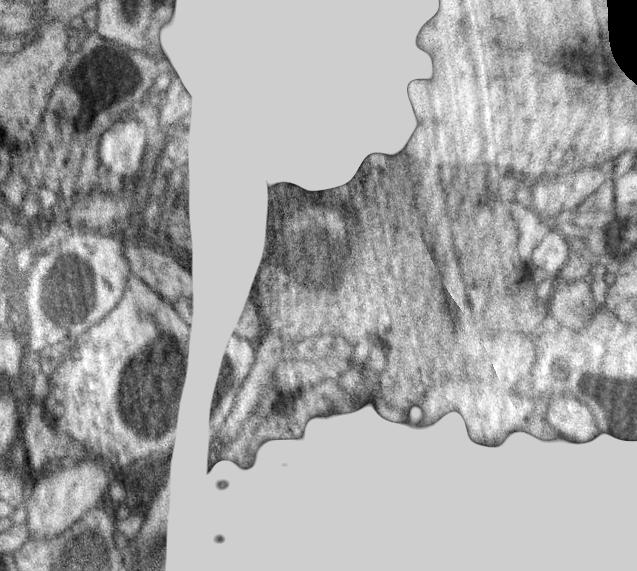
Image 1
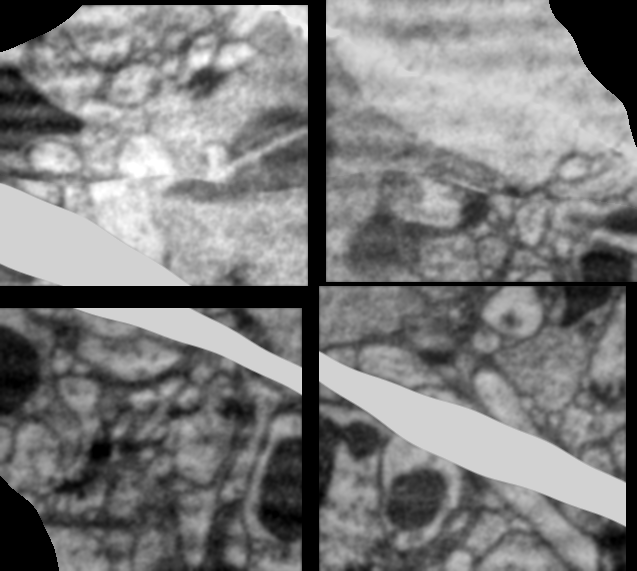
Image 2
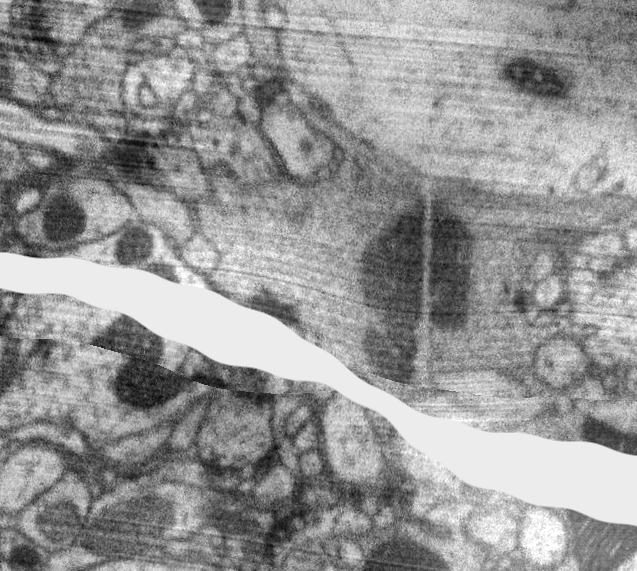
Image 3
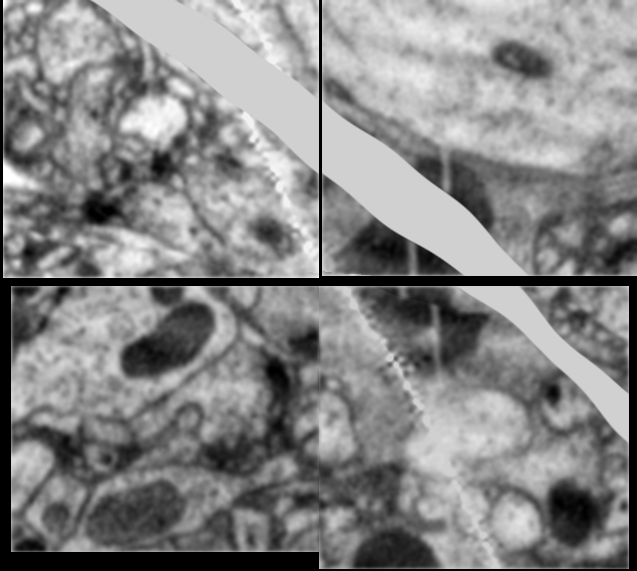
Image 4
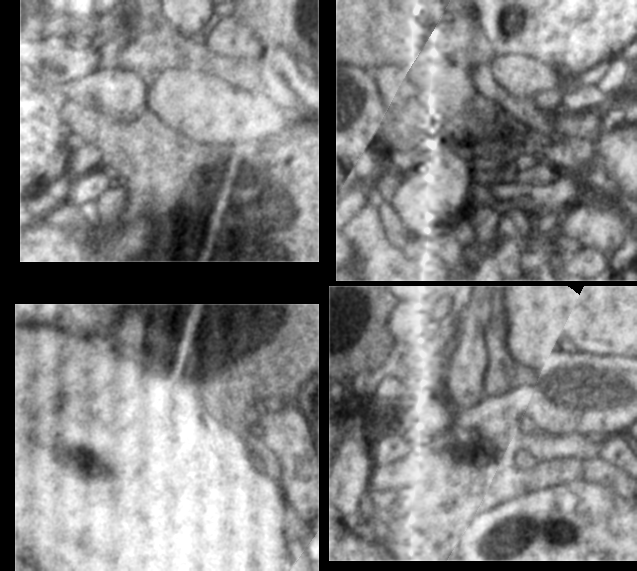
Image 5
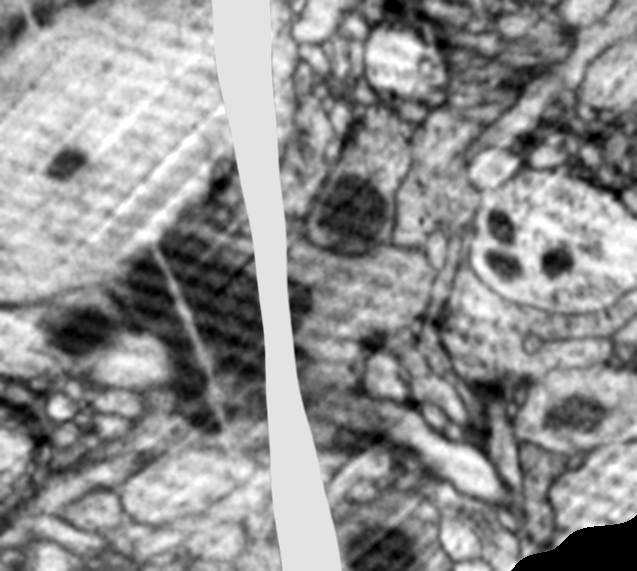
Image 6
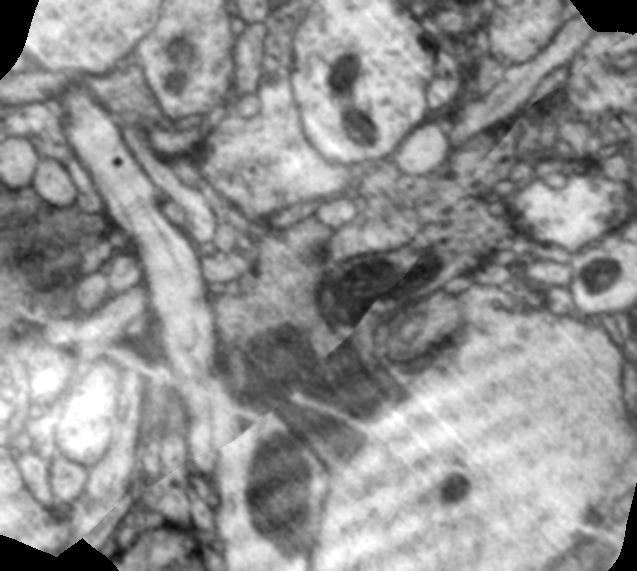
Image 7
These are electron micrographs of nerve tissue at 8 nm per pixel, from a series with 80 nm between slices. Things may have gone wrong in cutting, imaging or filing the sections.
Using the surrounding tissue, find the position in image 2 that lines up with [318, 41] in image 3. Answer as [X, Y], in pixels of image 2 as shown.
[539, 145]

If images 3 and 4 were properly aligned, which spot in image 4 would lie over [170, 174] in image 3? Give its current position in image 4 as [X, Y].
[163, 215]

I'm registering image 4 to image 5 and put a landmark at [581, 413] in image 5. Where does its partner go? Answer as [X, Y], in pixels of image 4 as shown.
[140, 486]

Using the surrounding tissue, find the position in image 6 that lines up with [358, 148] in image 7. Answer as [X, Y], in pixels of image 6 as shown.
[490, 236]

